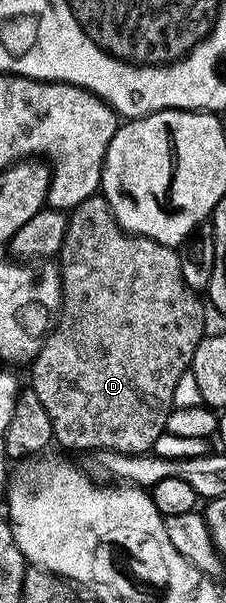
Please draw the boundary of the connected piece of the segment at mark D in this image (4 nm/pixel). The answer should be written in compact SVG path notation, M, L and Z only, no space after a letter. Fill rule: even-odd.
M98 196L85 199L70 214L69 231L65 235L65 247L61 254L61 272L63 274L63 309L59 319L53 326L52 343L44 344L37 359L30 366L30 388L37 393L49 419L53 422L55 441L57 445L69 451L97 451L97 453L113 452L127 456L146 456L154 452L160 437L167 433L168 421L175 410L177 383L181 383L181 375L191 372L193 355L197 355L197 347L201 347L204 337L208 336L207 309L204 298L193 292L185 275L181 271L181 256L174 248L163 246L148 237L134 237L127 233L117 223L109 203Z

